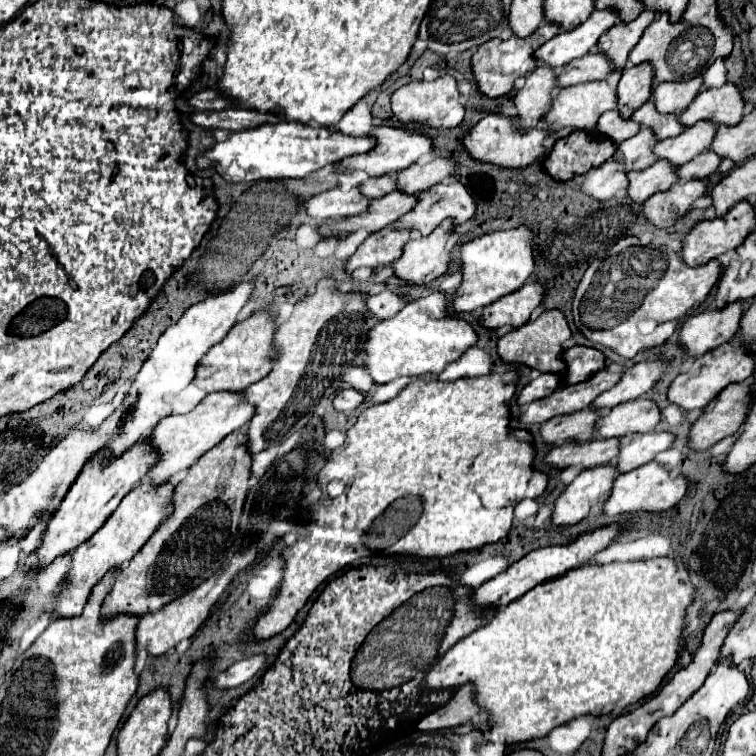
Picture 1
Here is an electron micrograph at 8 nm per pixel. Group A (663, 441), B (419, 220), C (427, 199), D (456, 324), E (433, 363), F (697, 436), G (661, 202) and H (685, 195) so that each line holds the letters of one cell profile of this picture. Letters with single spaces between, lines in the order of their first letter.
A
B C
D E
F
G H

